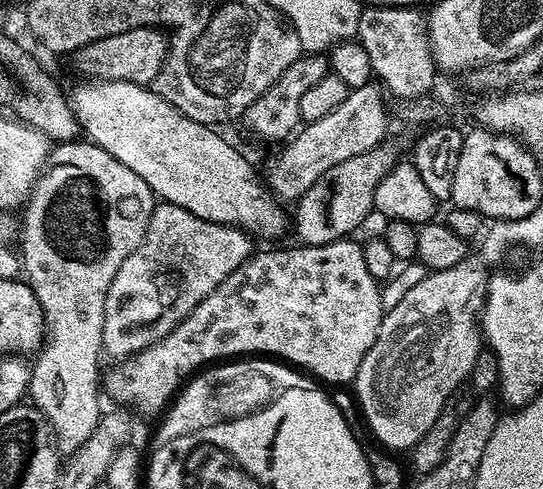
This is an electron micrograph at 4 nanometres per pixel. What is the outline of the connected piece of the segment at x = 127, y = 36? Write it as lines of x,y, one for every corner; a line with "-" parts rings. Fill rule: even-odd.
155,26
130,28
121,34
106,36
97,42
86,44
72,51
70,61
84,80
97,82
133,82
151,87
168,55
169,35

